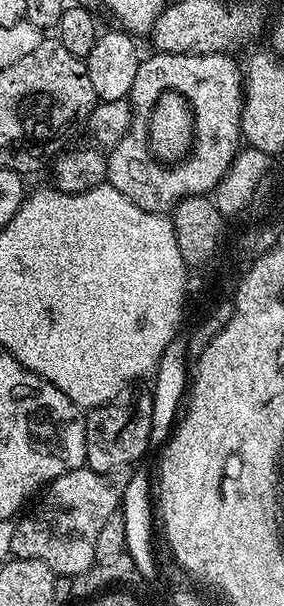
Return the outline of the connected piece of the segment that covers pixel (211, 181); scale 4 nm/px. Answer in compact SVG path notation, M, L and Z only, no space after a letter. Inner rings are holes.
M156 51L149 59L148 56L141 58L138 73L134 76L134 85L127 97L128 102L132 105L132 124L126 137L122 137L122 141L118 141L118 145L114 145L106 155L108 161L107 186L118 189L118 193L122 193L122 197L134 201L134 205L138 205L138 209L146 209L155 215L171 212L181 199L215 192L216 186L220 184L222 177L236 160L236 154L242 150L240 118L244 108L245 76L238 63L236 67L232 58L233 56L228 53L183 55L182 53L166 53L165 51ZM179 83L196 83L196 100L193 98L190 103L193 110L195 140L191 151L185 158L179 162L173 162L171 165L165 165L152 155L148 145L148 123L151 121L151 113L155 109L155 103L162 97L164 91L179 88Z

